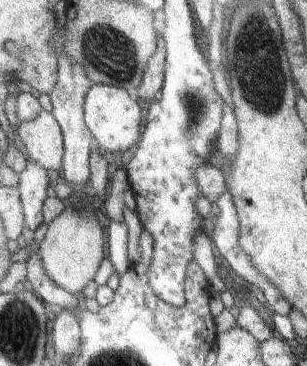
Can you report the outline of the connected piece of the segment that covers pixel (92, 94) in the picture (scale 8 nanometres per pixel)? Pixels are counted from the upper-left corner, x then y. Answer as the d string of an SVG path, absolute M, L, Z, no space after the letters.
M93 84L86 98L86 123L94 134L100 148L120 157L123 152L139 146L142 137L141 124L143 124L143 108L137 104L134 95L125 89Z

